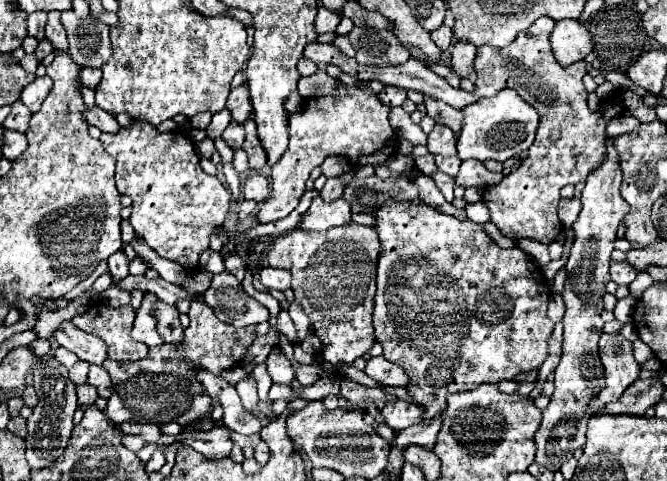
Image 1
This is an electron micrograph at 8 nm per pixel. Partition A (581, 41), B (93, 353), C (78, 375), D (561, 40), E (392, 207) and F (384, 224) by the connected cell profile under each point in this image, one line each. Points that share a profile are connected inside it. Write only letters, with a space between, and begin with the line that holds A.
A D
B
C
E F

